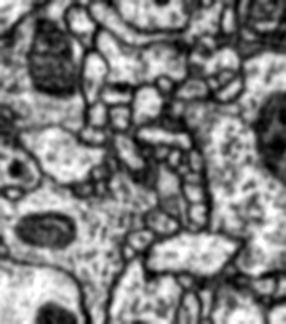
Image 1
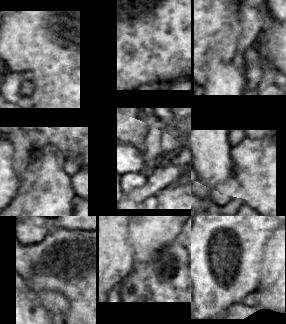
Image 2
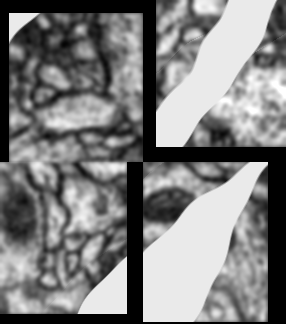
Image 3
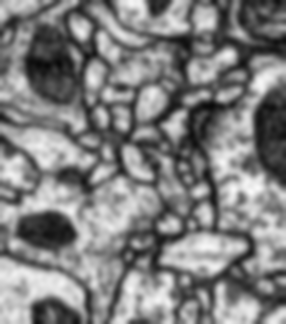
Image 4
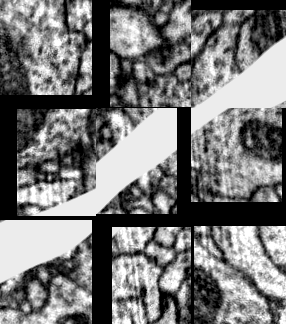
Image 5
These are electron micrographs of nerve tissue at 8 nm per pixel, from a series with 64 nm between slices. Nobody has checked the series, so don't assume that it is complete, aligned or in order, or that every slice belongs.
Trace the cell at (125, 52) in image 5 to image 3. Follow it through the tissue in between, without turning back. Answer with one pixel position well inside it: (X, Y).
(75, 114)

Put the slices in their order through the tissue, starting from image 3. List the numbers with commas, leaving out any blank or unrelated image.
3, 2, 1, 4, 5

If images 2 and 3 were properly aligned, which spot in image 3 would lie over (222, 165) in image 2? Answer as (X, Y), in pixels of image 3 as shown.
(61, 125)

